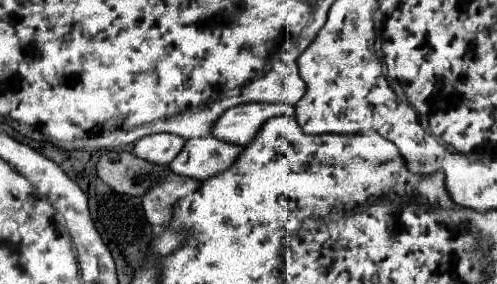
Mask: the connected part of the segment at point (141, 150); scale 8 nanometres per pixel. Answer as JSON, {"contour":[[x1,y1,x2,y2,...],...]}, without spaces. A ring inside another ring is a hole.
{"contour":[[151,134,135,144,135,154,151,164,171,164,181,152,185,140,177,134]]}

